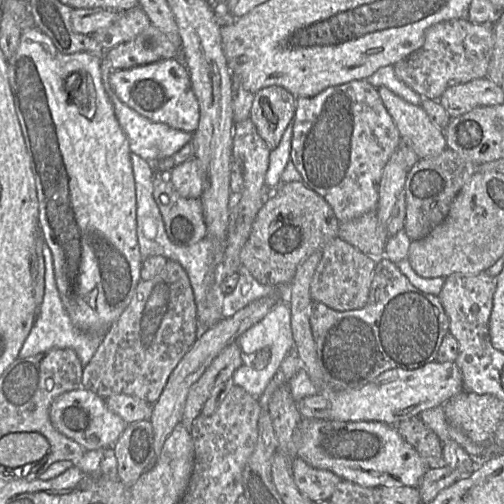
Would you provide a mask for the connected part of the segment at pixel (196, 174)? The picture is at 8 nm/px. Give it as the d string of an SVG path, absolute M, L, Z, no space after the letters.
M193 157L167 173L168 180L184 198L200 198L203 192L202 169L196 157Z

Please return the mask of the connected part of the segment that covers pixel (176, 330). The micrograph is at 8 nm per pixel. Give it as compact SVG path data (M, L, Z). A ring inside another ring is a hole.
M167 260L163 269L152 279L139 282L131 302L109 327L95 354L83 367L81 387L104 399L125 394L153 405L159 399L170 374L196 339L196 305L189 277L178 262Z

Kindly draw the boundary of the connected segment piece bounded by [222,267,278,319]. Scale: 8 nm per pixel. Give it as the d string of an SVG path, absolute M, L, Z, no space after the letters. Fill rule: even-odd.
M244 267L239 272L240 279L235 289L223 300L222 315L225 319L260 298L278 296L276 286L260 284Z

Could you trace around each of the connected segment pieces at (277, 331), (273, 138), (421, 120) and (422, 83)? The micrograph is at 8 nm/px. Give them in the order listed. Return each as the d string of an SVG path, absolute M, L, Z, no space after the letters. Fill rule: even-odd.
M278 303L262 320L238 337L236 342L241 349L243 363L231 379L235 386L243 388L254 397L261 397L286 356L294 348L289 305Z
M268 86L254 94L250 119L258 134L272 150L276 148L296 110L295 97L280 86Z
M381 86L377 91L400 136L412 144L420 159L437 156L447 148L444 131L436 127L420 106L405 101L387 87Z
M465 17L429 27L423 45L394 64L396 77L421 97L438 100L450 86L487 76L493 51L493 24L476 24Z

